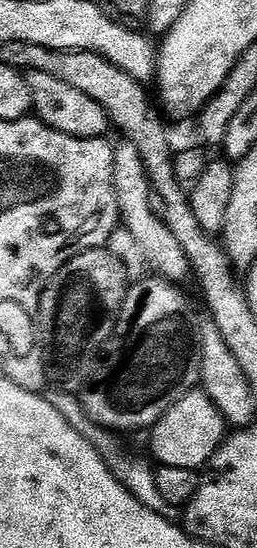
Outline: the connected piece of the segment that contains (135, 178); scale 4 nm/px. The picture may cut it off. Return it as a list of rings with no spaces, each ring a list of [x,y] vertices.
[[[122,142],[120,146],[113,153],[113,184],[120,226],[125,227],[127,233],[135,236],[139,250],[143,252],[143,257],[147,257],[149,270],[156,278],[181,285],[184,279],[188,280],[191,275],[187,253],[183,253],[179,241],[175,241],[171,229],[167,229],[164,218],[156,216],[151,209],[150,198],[153,194],[153,186],[149,183],[147,165],[143,165],[143,157],[139,157],[139,153],[130,143]]]

